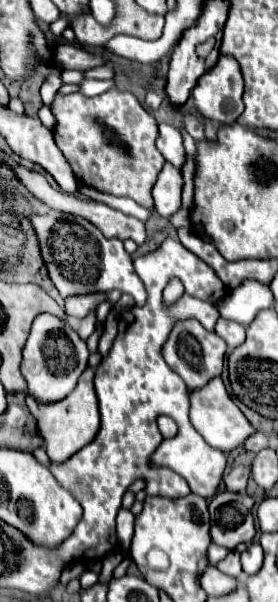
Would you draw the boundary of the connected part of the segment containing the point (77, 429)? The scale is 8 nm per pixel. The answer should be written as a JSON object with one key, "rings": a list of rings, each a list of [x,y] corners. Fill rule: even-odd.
{"rings":[[[87,367],[79,377],[79,383],[73,389],[73,393],[67,395],[63,401],[55,401],[51,405],[39,405],[31,395],[27,395],[27,407],[31,415],[37,419],[39,433],[45,439],[45,449],[51,461],[69,459],[83,445],[91,443],[95,439],[95,433],[99,431],[99,405],[93,389],[93,375],[95,375],[95,369]]]}

